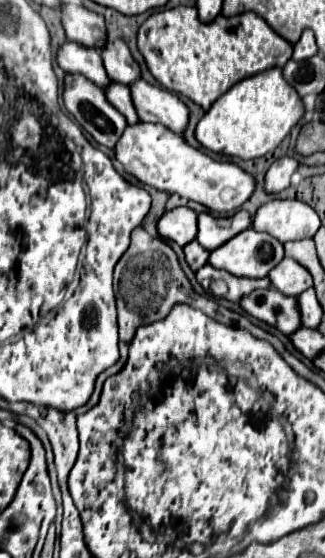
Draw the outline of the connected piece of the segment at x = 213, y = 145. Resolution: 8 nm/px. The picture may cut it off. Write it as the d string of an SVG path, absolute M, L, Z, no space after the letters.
M268 69L238 81L232 91L226 91L198 121L194 137L208 151L238 159L258 159L274 151L302 115L302 101L294 87L282 79L282 69Z

